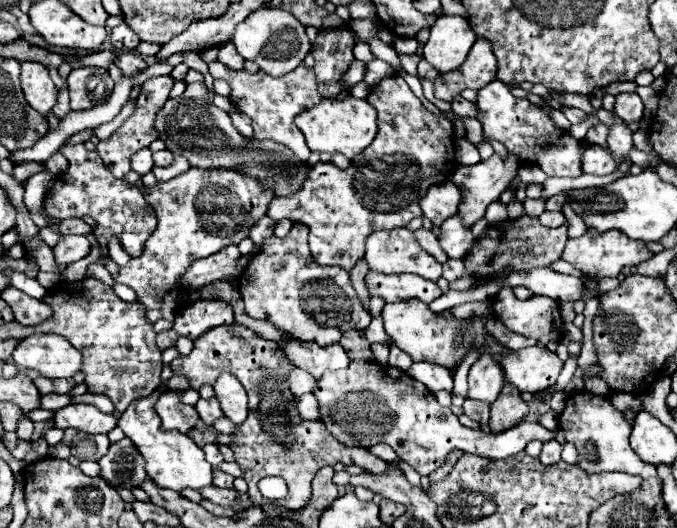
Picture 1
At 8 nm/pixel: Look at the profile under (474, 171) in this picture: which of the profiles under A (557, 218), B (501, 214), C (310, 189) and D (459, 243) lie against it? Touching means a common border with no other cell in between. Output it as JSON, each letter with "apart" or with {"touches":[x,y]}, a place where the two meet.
{"A":"apart","B":{"touches":[488,205]},"C":{"touches":[452,170]},"D":{"touches":[462,222]}}

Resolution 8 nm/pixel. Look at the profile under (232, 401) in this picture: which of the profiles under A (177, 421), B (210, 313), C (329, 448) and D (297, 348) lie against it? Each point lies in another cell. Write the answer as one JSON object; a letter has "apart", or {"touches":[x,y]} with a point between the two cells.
{"A":"apart","B":"apart","C":{"touches":[242,387]},"D":"apart"}

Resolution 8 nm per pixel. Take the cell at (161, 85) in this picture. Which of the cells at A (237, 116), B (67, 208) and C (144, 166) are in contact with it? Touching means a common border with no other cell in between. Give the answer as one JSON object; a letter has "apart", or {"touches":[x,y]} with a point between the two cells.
{"A":"apart","B":{"touches":[106,166]},"C":{"touches":[135,154]}}

